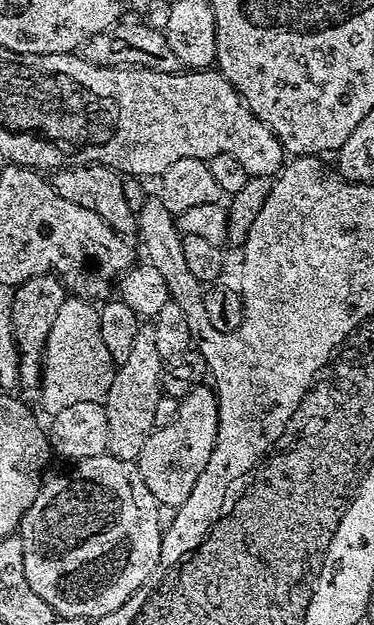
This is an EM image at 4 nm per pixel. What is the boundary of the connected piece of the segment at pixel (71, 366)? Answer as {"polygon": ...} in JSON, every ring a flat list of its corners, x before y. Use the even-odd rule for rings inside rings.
{"polygon":[[74,295,68,296,57,315,57,323,53,323,53,331,49,331,45,350,45,380,41,386,43,405,48,414,60,413,78,401,103,401,107,396,113,376,113,362,109,351,105,351,105,343,99,330,99,315,94,304,88,303]]}

